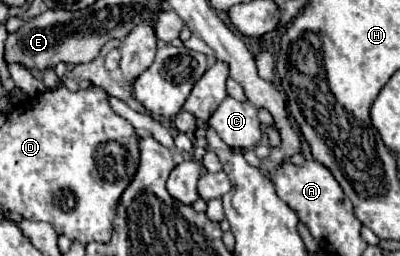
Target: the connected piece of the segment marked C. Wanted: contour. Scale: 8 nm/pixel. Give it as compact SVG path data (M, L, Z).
M225 97L217 111L209 117L207 127L213 129L229 147L251 149L261 139L257 109L249 101Z

